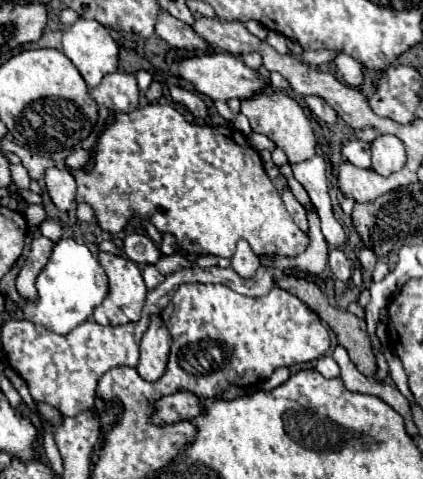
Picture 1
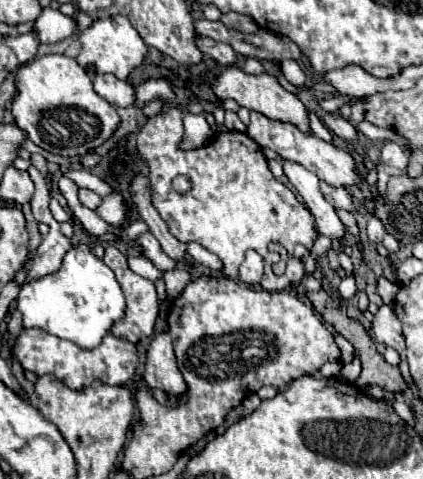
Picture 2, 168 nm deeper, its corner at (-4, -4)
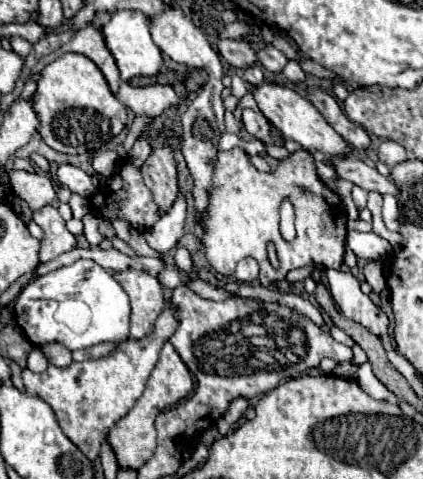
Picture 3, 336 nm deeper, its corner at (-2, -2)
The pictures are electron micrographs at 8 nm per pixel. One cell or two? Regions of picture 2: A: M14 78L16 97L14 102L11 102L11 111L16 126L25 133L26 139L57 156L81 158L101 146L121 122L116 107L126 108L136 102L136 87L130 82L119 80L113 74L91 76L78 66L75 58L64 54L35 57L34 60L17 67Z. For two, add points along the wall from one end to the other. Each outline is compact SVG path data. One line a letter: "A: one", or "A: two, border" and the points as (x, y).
A: two, border (92, 76), (93, 89), (115, 107)

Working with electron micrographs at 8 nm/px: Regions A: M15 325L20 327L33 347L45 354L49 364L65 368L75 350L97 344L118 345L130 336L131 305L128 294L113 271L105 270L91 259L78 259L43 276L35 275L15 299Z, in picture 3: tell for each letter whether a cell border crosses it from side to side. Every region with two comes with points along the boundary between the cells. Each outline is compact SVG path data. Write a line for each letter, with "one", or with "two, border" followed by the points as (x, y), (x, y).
A: two, border (37, 347), (43, 343), (57, 342), (72, 351)

